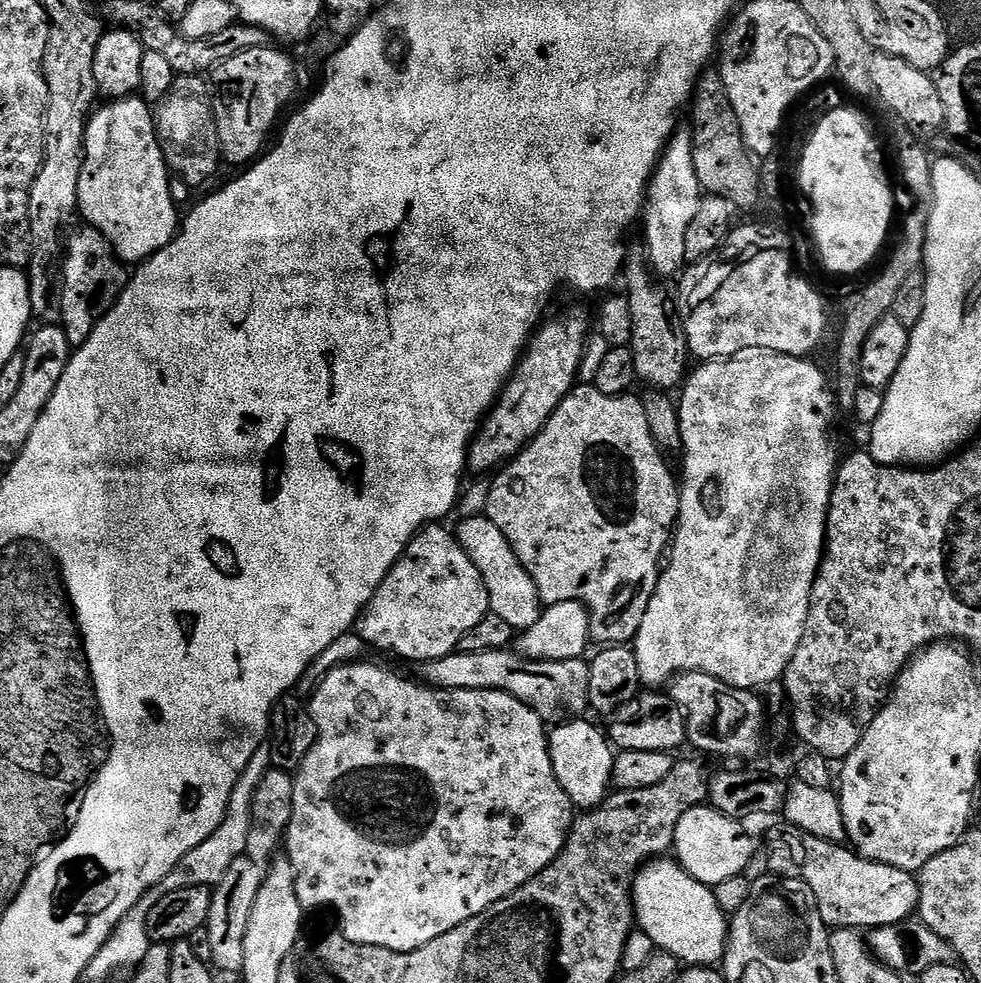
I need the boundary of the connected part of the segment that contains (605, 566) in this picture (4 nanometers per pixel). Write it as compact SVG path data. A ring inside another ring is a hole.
M584 382L573 387L567 398L558 405L551 418L545 422L543 430L519 454L503 465L495 473L496 480L491 481L492 489L488 495L486 514L490 522L494 522L494 526L498 526L502 534L506 534L514 554L518 554L518 562L526 566L526 574L530 574L530 578L534 580L541 605L547 606L571 600L577 600L578 603L584 605L588 609L593 645L627 645L635 641L638 626L642 626L642 617L646 615L646 606L650 606L650 598L660 581L662 557L674 535L676 519L680 516L680 484L677 473L676 476L672 473L667 459L669 460L669 457L656 444L654 434L650 434L650 422L646 422L644 402L639 395L607 396L591 383Z

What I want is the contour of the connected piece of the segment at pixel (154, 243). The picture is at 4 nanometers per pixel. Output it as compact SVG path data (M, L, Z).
M116 98L105 104L108 104L105 108L97 107L93 111L84 130L84 165L78 182L78 212L111 242L112 249L121 260L143 262L176 238L178 205L171 198L168 164L156 137L156 121L148 101L143 98Z

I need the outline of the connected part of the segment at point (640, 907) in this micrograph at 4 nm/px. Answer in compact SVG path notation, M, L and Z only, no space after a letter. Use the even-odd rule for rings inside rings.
M653 858L636 873L632 881L632 907L636 910L639 931L650 934L659 951L674 954L688 966L716 966L723 961L728 945L729 917L718 906L715 891L695 880L675 859Z

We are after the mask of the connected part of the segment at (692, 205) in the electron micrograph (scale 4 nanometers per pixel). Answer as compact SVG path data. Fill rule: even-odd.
M677 130L665 146L660 161L656 163L656 170L648 181L642 213L643 247L646 249L646 259L657 277L676 276L686 268L686 233L690 231L690 222L694 222L694 214L698 214L701 199L698 170L694 170L692 133L688 130Z

